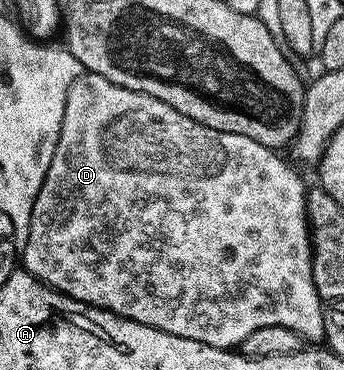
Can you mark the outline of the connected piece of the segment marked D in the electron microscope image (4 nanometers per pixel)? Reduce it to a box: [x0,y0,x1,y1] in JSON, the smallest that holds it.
[21,73,326,350]

